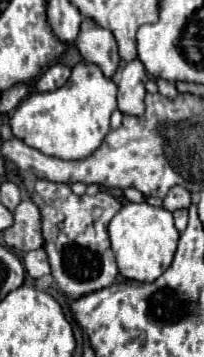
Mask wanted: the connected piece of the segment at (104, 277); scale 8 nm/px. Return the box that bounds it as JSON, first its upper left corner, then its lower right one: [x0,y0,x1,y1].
[21,179,121,299]

